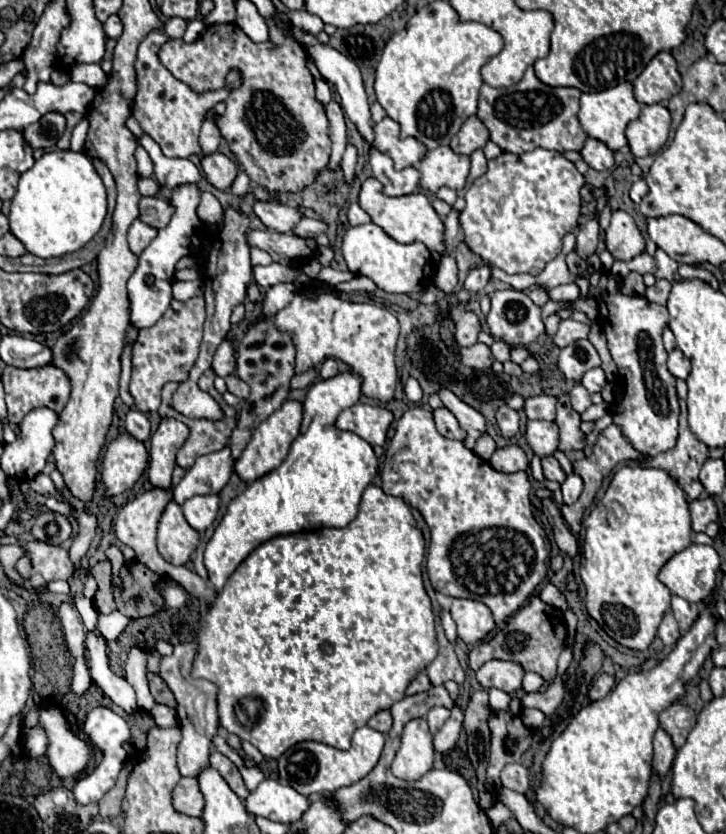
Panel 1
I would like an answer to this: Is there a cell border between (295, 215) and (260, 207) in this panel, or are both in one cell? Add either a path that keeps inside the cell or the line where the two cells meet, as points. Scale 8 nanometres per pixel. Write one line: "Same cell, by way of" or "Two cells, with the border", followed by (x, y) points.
Same cell, by way of (261, 206)

